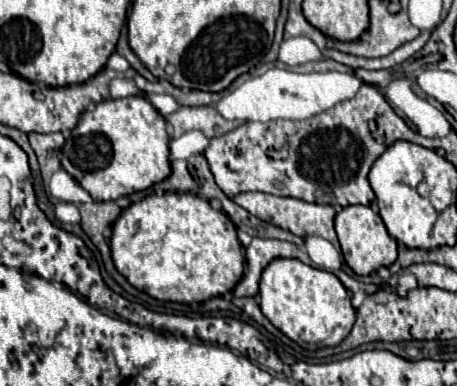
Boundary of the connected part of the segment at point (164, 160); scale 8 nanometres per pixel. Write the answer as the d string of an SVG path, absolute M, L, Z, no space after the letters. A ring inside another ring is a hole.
M141 96L105 100L83 114L73 136L63 146L63 168L97 202L117 200L171 176L171 152L167 122L153 104ZM85 174L85 176L81 176Z

